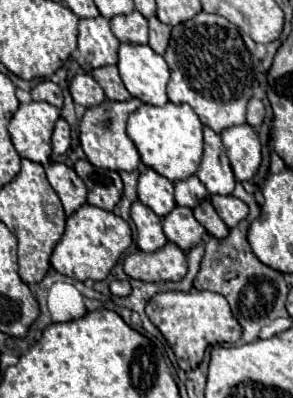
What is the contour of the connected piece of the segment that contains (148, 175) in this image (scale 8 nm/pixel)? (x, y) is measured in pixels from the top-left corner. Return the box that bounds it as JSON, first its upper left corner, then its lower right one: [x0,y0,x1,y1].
[138,168,176,218]

